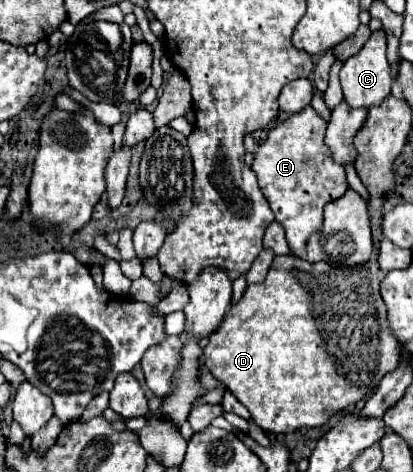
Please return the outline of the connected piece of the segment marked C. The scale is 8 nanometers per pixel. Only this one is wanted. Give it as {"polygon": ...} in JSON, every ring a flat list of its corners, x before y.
{"polygon":[[373,32,371,38,365,42,359,54,351,56,343,68,341,68,341,86,343,86,343,96,345,102,353,108,371,108,379,106,391,92,393,76,389,72,389,62,387,62,387,42,385,42,385,32]]}

